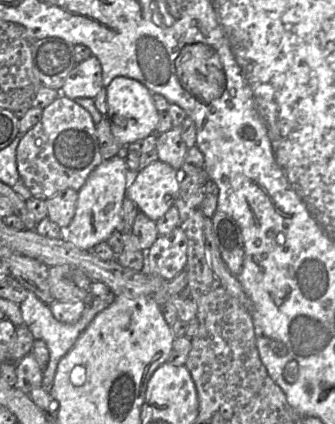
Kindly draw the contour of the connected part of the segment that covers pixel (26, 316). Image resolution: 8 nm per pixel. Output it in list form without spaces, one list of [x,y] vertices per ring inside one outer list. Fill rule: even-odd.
[[[28,291],[26,299],[19,304],[23,323],[28,327],[35,339],[41,339],[46,343],[49,350],[49,360],[47,366],[43,370],[42,389],[47,391],[50,390],[59,360],[72,348],[78,337],[86,329],[90,322],[100,312],[109,307],[114,302],[115,298],[116,296],[109,291],[107,295],[103,295],[100,296],[99,299],[95,299],[91,307],[85,308],[80,319],[76,323],[65,324],[54,318],[49,305],[42,302],[33,292]]]

